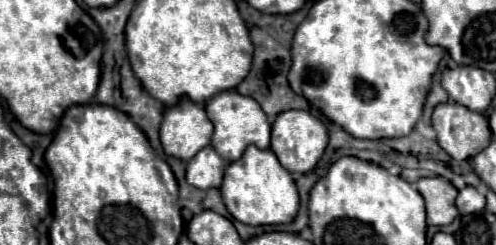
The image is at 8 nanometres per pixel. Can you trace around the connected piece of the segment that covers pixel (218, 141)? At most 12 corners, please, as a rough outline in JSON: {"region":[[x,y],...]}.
{"region":[[236,90],[206,102],[212,146],[236,162],[270,146],[270,122]]}

